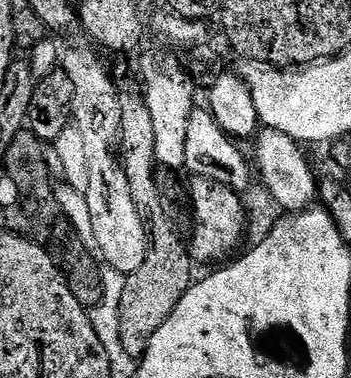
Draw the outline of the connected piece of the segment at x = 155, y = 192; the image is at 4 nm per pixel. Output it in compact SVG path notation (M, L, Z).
M138 94L123 99L117 154L125 169L125 177L129 177L129 193L133 197L133 205L137 205L137 213L147 226L150 247L145 265L141 265L137 273L126 276L119 306L121 345L131 359L138 361L149 349L153 333L157 333L157 329L161 329L161 325L169 321L173 309L177 309L181 297L185 297L190 289L193 282L193 260L184 236L182 239L175 232L175 223L167 216L167 207L163 204L163 195L155 180L157 164L153 153L153 121L149 117L149 109Z

